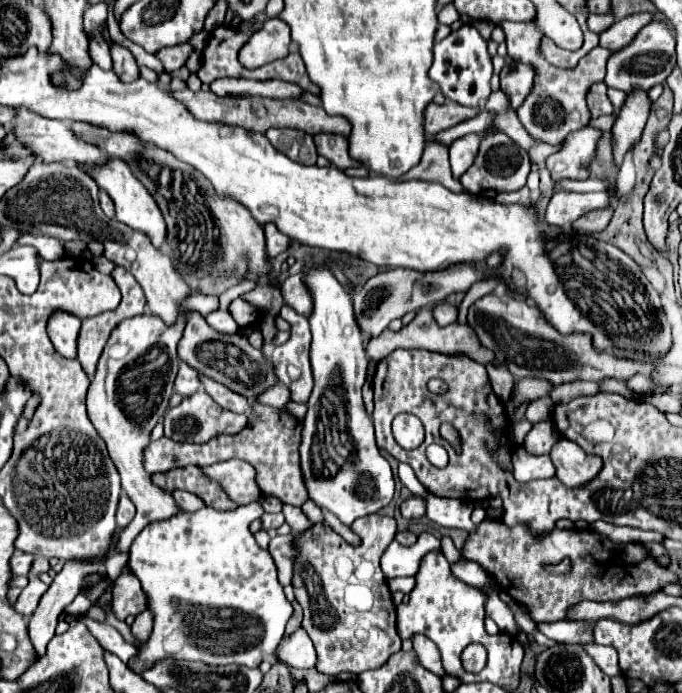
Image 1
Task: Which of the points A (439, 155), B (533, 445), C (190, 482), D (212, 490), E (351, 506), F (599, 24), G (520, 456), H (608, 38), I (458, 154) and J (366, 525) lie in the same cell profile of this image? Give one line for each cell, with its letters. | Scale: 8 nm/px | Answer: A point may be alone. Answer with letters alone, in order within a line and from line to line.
A
B
C D
E
F
G
H
I
J

